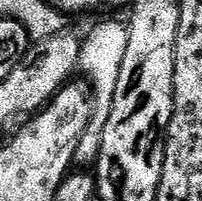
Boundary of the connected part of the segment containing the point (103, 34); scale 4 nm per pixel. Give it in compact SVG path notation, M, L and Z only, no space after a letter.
M123 21L104 22L100 26L100 30L94 31L80 44L78 70L90 83L90 93L94 103L92 123L86 128L86 132L82 136L82 144L78 144L76 153L75 165L80 168L91 167L96 161L102 144L102 132L106 128L106 120L110 120L110 104L114 104L114 92L118 89L118 72L122 72L122 59L126 57L128 31L125 23Z

